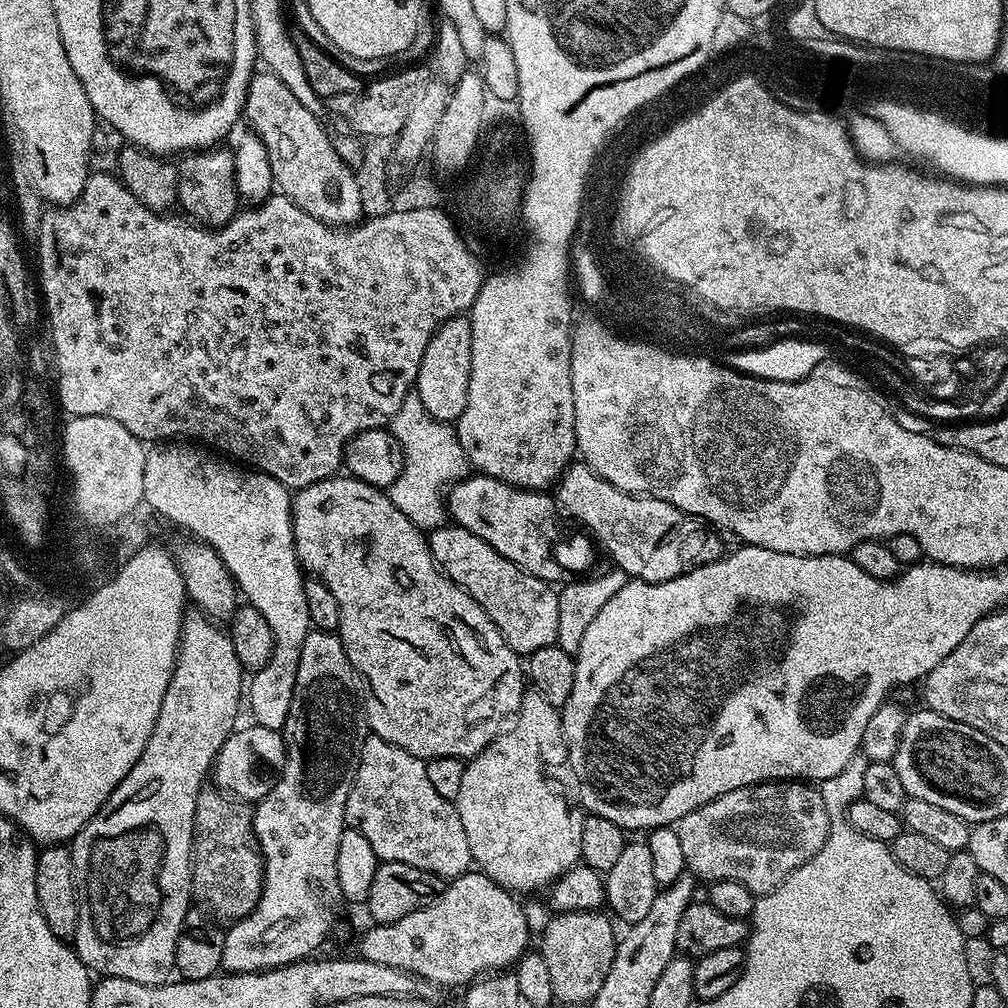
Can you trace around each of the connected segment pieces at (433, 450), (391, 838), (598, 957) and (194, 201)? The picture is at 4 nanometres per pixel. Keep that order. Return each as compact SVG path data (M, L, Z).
M415 392L403 400L391 423L392 436L398 438L403 450L403 470L388 489L391 501L406 514L421 531L441 528L447 521L444 489L464 479L470 472L468 456L462 450L455 427L447 421L434 419Z
M375 734L364 739L358 770L346 798L344 822L347 827L358 830L358 834L369 840L376 859L380 862L406 862L406 866L418 866L418 870L443 876L448 882L469 871L473 863L470 842L466 842L466 830L462 830L462 818L458 818L455 803L442 798L442 794L434 790L430 778L426 778L425 761Z
M600 910L561 912L553 915L553 920L545 926L538 951L546 958L552 994L559 1003L561 1000L564 1004L587 1005L598 990L602 990L602 982L606 982L606 974L610 974L610 962L614 962L618 943L618 932L612 929L613 921L604 914Z
M213 146L179 157L177 172L177 201L184 207L183 215L189 221L206 228L221 228L236 215L242 197L236 190L236 171L231 151L224 146Z

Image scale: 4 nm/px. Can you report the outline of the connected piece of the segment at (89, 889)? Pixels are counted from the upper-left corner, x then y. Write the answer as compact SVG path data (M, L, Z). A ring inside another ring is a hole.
M189 611L185 615L184 625L180 628L180 649L176 652L176 665L172 671L170 686L166 686L166 698L162 698L162 710L158 710L158 722L154 722L154 730L150 734L150 742L146 742L146 750L142 750L142 754L130 770L130 774L126 774L126 778L122 778L122 782L110 794L108 801L96 811L94 818L90 818L90 822L86 822L84 829L70 841L72 861L76 871L76 891L80 897L80 921L74 937L74 947L82 963L88 965L93 973L100 972L101 977L130 978L130 982L142 982L143 984L167 984L173 979L178 938L186 927L190 911L188 903L193 903L194 900L192 841L196 838L198 798L205 787L204 779L207 776L209 779L210 773L213 771L220 748L237 727L236 715L240 712L240 687L243 684L245 687L246 676L242 671L229 633L219 623L209 620L202 611Z

